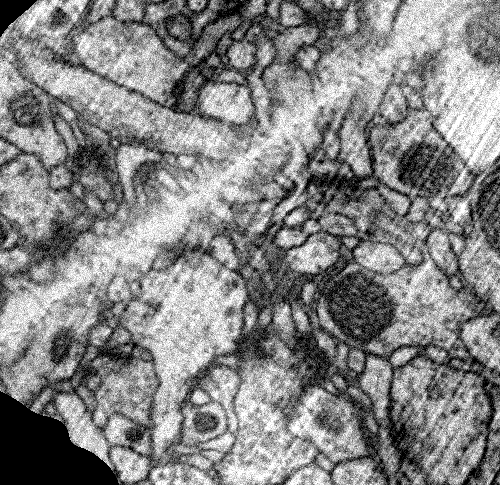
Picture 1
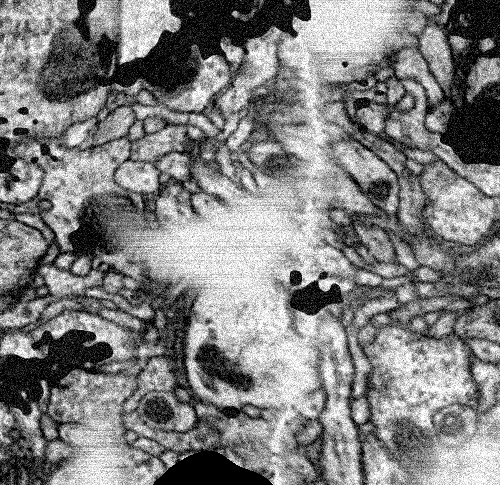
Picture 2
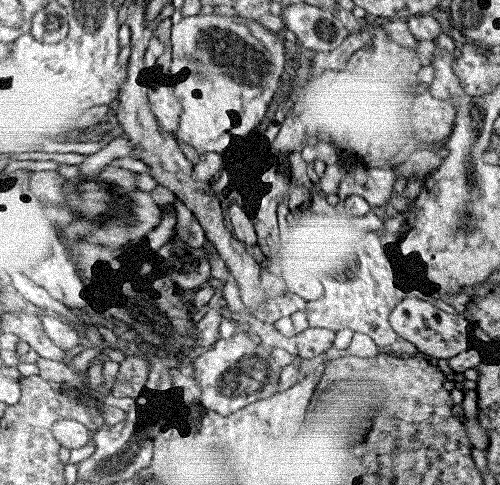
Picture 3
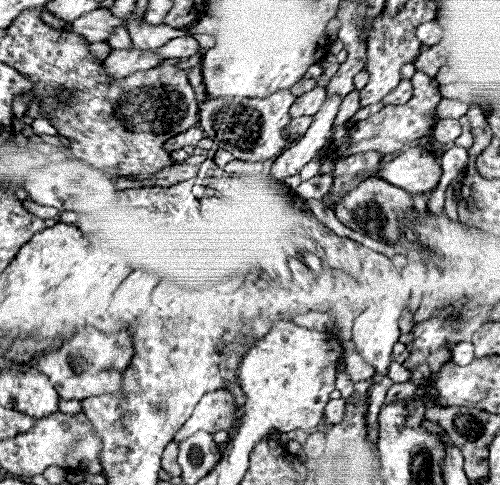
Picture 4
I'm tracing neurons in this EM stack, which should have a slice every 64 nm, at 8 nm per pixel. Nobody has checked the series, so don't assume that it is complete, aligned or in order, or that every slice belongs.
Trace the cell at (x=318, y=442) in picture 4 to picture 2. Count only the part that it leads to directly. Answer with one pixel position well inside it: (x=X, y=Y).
(x=297, y=470)

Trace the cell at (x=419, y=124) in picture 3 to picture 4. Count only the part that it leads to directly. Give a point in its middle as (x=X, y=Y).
(x=23, y=390)

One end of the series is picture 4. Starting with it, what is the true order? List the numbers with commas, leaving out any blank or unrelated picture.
4, 1, 2, 3

